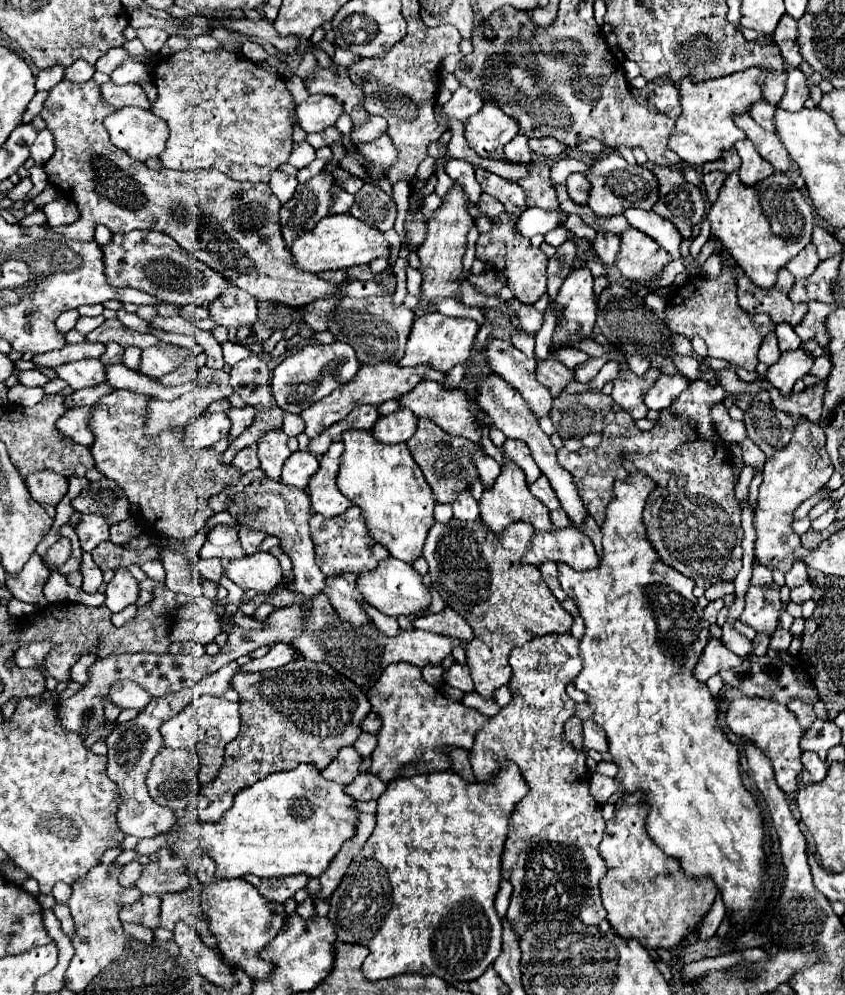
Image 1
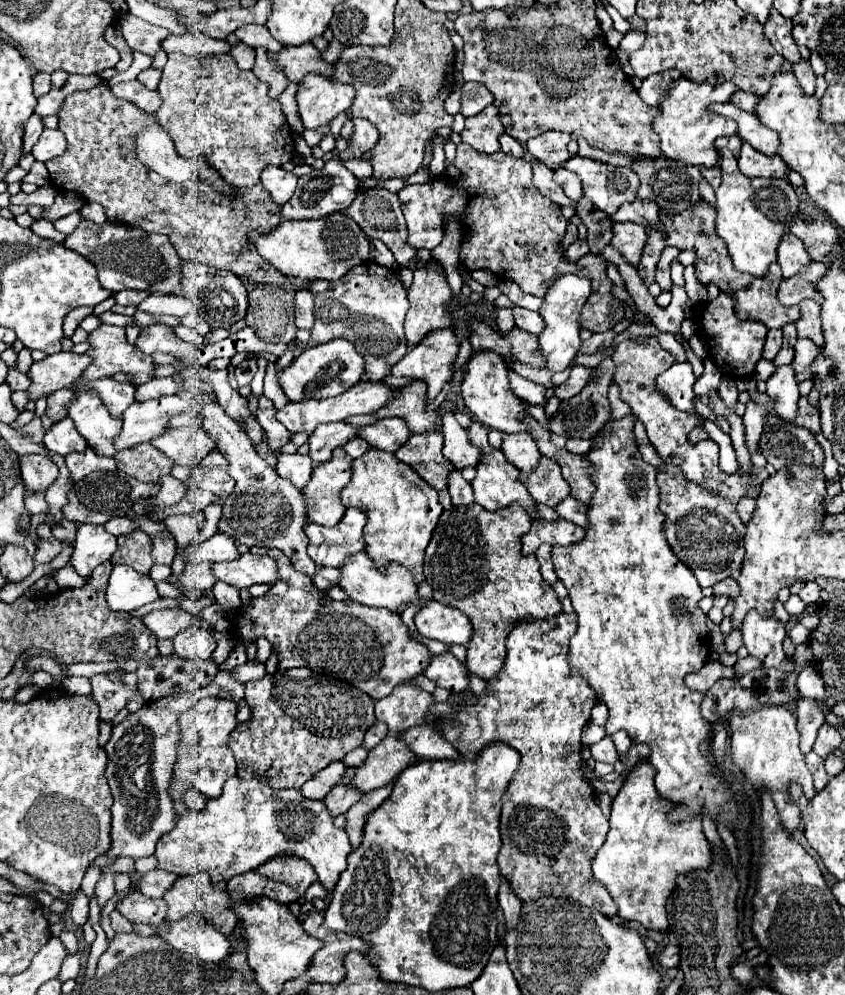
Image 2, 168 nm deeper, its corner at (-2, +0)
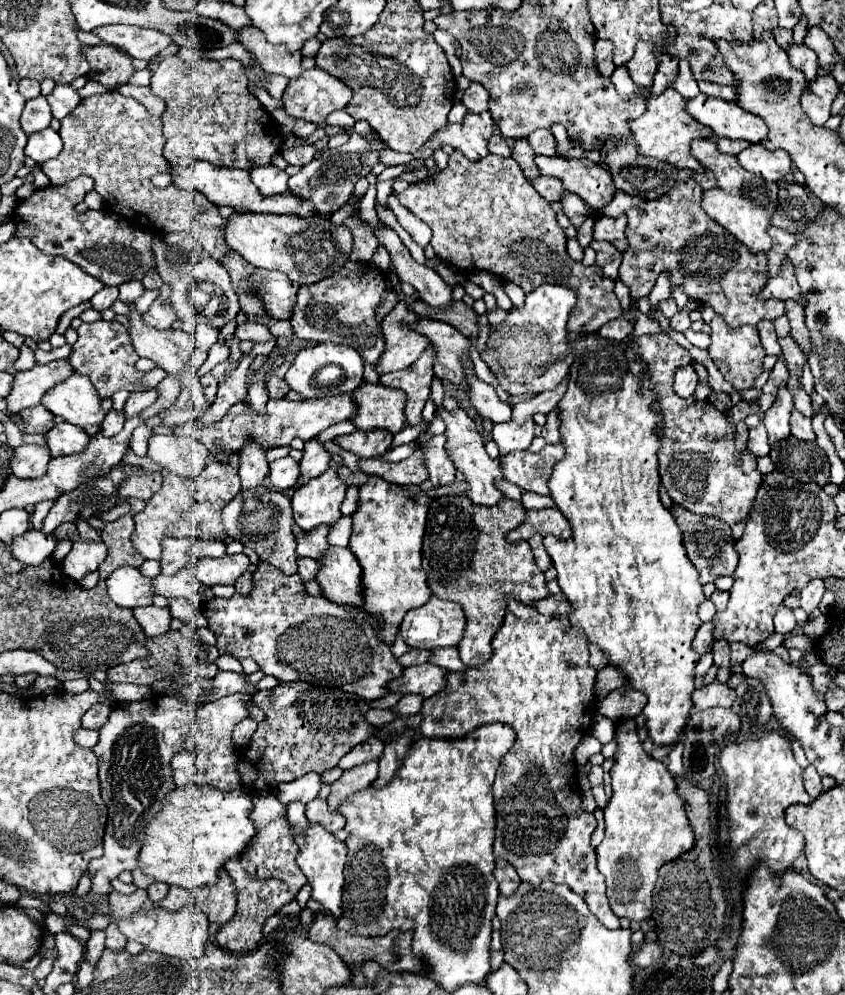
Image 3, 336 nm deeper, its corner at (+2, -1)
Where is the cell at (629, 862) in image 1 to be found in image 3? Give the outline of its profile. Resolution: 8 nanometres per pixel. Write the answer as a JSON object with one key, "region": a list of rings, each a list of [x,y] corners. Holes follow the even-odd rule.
{"region":[[[633,718],[615,722],[617,752],[611,768],[613,796],[605,808],[605,838],[597,846],[597,864],[607,878],[607,898],[619,918],[635,922],[651,916],[651,892],[657,882],[657,870],[693,848],[693,830],[685,816],[685,804],[675,792],[675,780],[667,766],[651,758],[637,738]]]}

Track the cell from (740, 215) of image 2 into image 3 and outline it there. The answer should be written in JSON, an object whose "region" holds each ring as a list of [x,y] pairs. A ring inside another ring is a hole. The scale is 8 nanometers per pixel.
{"region":[[[697,138],[691,142],[691,154],[715,174],[715,186],[711,190],[703,192],[703,210],[719,222],[727,232],[731,232],[737,240],[741,240],[751,252],[769,252],[771,238],[767,234],[769,216],[773,214],[773,208],[777,208],[777,184],[763,180],[737,162],[737,156],[727,156],[717,150],[715,138]]]}

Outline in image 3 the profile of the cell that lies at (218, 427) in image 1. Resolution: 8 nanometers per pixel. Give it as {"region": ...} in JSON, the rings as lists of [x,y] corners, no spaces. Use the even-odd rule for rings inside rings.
{"region":[[[151,436],[147,456],[177,476],[197,476],[207,464],[207,448],[189,436]]]}

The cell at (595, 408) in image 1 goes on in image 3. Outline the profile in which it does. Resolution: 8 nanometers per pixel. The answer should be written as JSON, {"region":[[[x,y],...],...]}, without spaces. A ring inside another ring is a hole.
{"region":[[[557,410],[549,412],[547,414],[547,424],[543,426],[543,440],[547,444],[557,444],[561,440],[561,434],[559,434],[559,418],[557,418]]]}

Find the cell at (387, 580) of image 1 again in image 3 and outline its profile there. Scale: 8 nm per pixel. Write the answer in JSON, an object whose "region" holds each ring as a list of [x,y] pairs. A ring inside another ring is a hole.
{"region":[[[331,546],[323,558],[317,560],[321,564],[317,576],[315,576],[315,582],[321,586],[323,590],[323,596],[335,604],[349,604],[349,606],[363,606],[363,588],[361,588],[361,566],[355,558],[355,554],[349,550],[349,548],[335,548]]]}

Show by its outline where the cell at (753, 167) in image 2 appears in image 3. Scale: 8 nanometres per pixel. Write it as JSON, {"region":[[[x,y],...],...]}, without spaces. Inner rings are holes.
{"region":[[[751,144],[737,158],[745,170],[769,182],[783,180],[791,170],[791,158],[785,150],[767,150],[761,144]]]}

